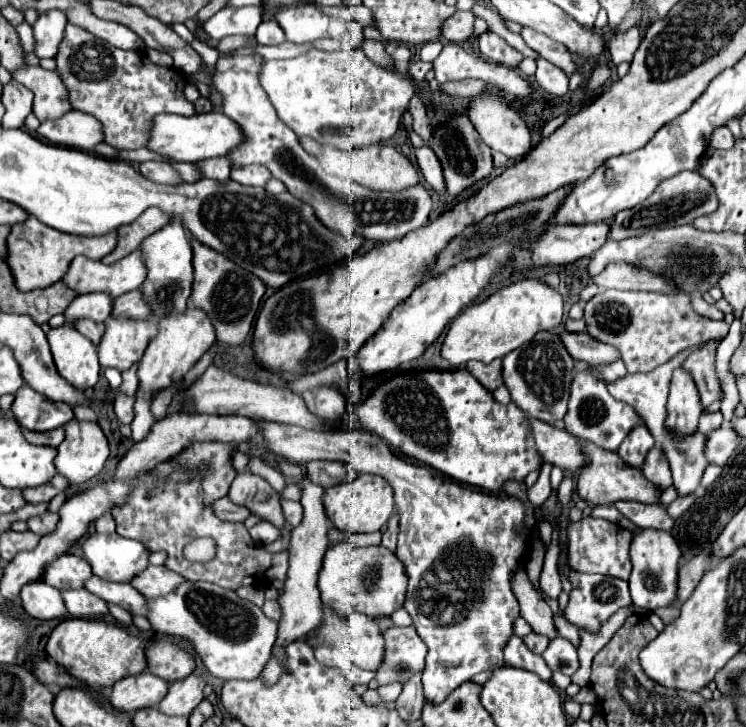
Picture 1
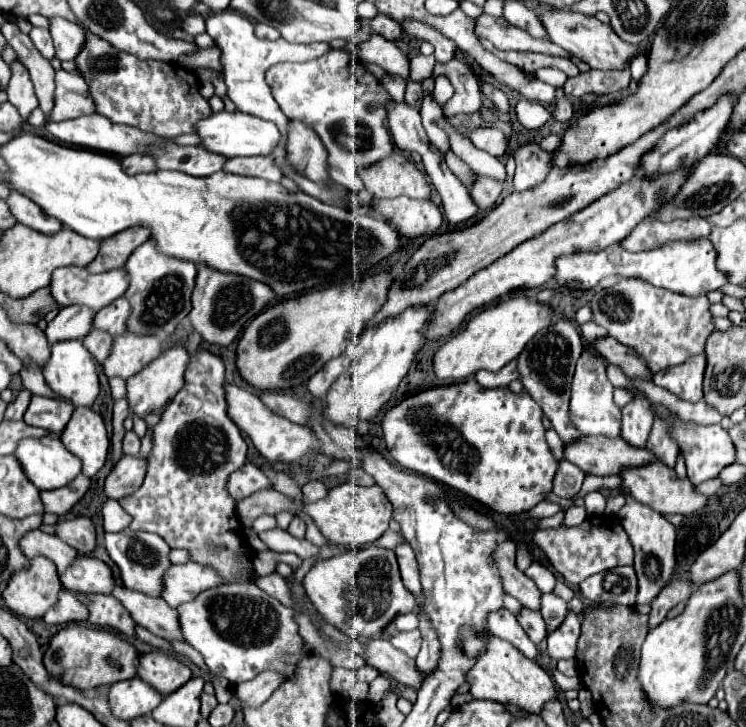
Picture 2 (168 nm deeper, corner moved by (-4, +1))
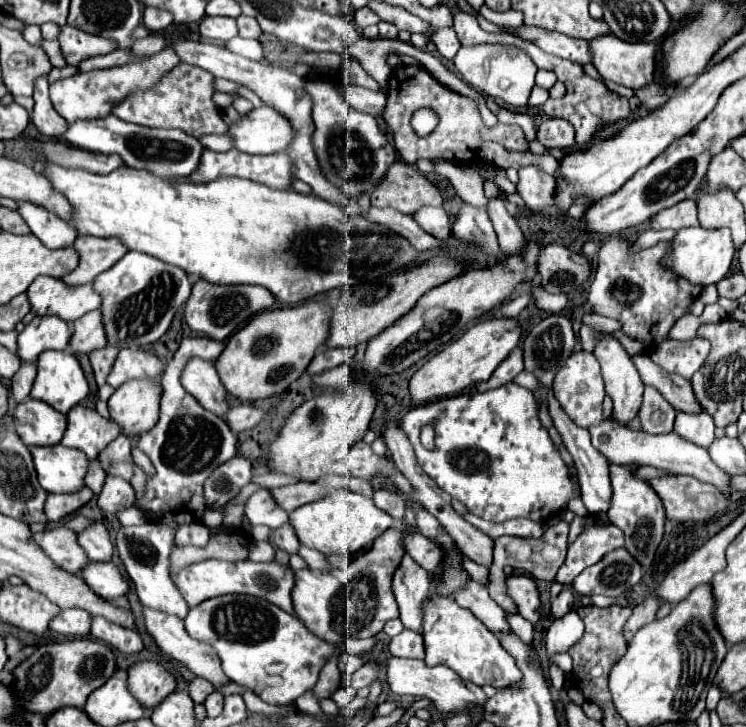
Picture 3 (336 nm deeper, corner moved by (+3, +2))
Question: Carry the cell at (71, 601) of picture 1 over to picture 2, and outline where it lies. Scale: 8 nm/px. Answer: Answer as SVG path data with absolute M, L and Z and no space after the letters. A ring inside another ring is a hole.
M90 594L90 616L88 622L100 628L112 628L124 636L136 636L136 622L132 620L130 612L114 598L104 594Z

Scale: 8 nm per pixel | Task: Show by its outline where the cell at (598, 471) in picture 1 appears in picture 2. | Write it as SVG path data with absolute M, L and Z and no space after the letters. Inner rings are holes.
M660 462L644 466L644 468L624 468L620 472L620 476L622 476L622 488L628 488L636 500L640 500L642 504L648 504L650 508L654 508L662 514L688 516L688 514L704 508L708 502L708 496L696 492L696 486L688 478L678 478L670 466L664 466Z

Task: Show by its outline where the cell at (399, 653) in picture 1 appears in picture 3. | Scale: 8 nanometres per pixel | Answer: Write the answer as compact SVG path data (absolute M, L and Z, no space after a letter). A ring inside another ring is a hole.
M403 629L399 635L391 637L389 641L389 651L395 657L415 657L423 659L425 657L425 647L423 647L423 637L417 635L415 631Z

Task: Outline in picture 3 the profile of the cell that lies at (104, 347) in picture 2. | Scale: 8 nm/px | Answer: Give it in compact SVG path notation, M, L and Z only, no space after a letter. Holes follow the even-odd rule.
M105 345L103 349L97 349L97 351L91 351L89 353L89 361L91 361L91 367L93 367L93 373L95 373L95 381L97 385L103 385L105 383L105 377L117 357L119 349L113 347L113 345Z

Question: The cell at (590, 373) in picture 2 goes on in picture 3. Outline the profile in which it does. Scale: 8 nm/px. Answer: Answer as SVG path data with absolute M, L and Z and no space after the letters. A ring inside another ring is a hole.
M577 351L565 361L565 365L559 369L559 373L553 381L553 391L555 391L555 397L559 399L561 407L565 409L565 413L571 417L571 421L575 425L589 429L605 419L603 407L601 407L603 397L605 397L605 383L601 379L599 363L589 351Z

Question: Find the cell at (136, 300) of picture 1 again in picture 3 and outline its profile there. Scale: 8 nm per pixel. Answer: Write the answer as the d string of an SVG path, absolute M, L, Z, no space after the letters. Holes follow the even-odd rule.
M89 311L81 319L73 321L73 335L71 335L71 349L73 353L89 353L93 349L105 347L105 327L101 323L101 311Z

